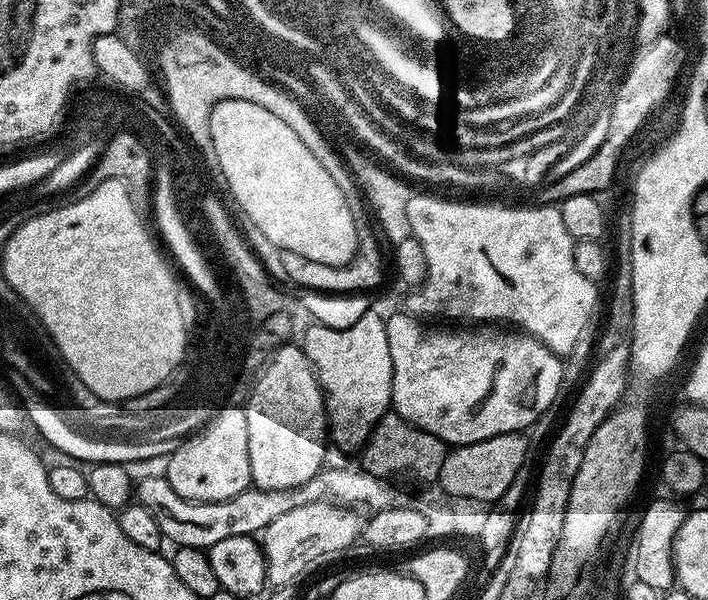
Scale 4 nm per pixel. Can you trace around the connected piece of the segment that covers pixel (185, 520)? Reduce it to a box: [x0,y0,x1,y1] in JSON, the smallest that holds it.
[134,467,406,549]

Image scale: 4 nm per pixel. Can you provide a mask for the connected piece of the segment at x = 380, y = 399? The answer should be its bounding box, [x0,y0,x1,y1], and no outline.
[302,310,392,453]

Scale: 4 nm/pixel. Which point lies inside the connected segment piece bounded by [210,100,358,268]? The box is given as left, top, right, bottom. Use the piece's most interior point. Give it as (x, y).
(277, 181)

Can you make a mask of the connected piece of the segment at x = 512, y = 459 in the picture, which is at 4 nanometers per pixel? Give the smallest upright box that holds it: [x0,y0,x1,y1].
[439,432,526,502]

